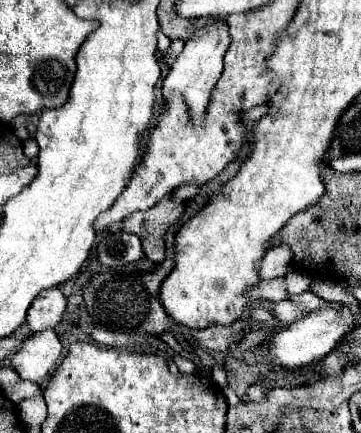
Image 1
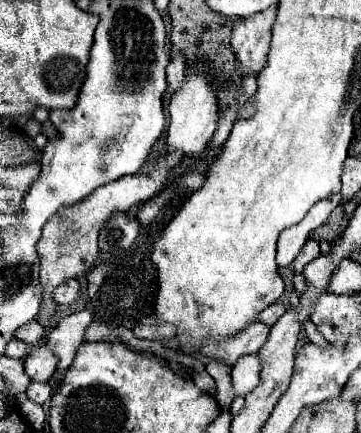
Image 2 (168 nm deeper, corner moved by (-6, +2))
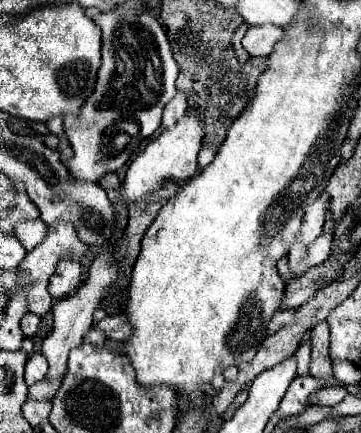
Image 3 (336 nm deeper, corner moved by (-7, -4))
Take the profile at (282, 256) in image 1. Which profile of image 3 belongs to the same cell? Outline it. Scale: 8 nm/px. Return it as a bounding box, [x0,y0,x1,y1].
[293,192,331,246]

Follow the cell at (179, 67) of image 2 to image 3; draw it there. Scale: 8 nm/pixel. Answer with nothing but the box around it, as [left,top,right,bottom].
[163,92,187,128]

